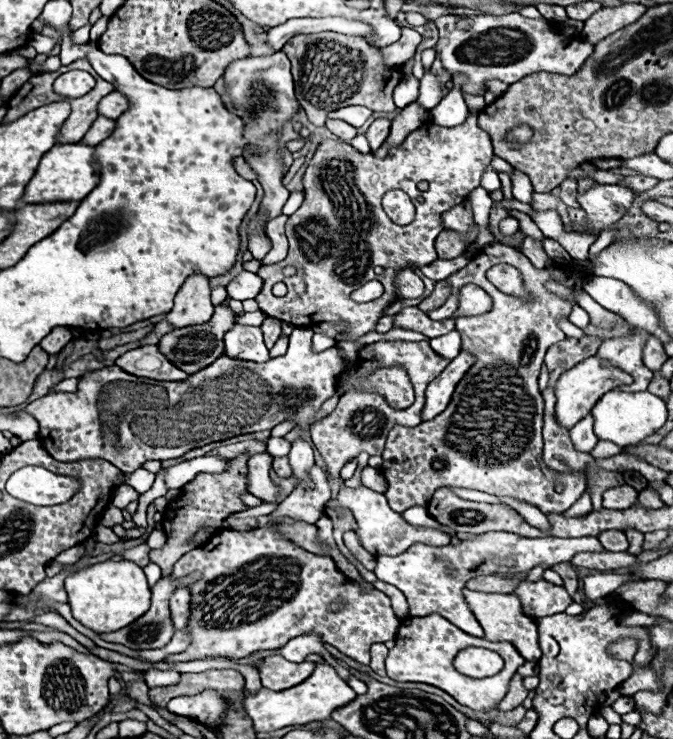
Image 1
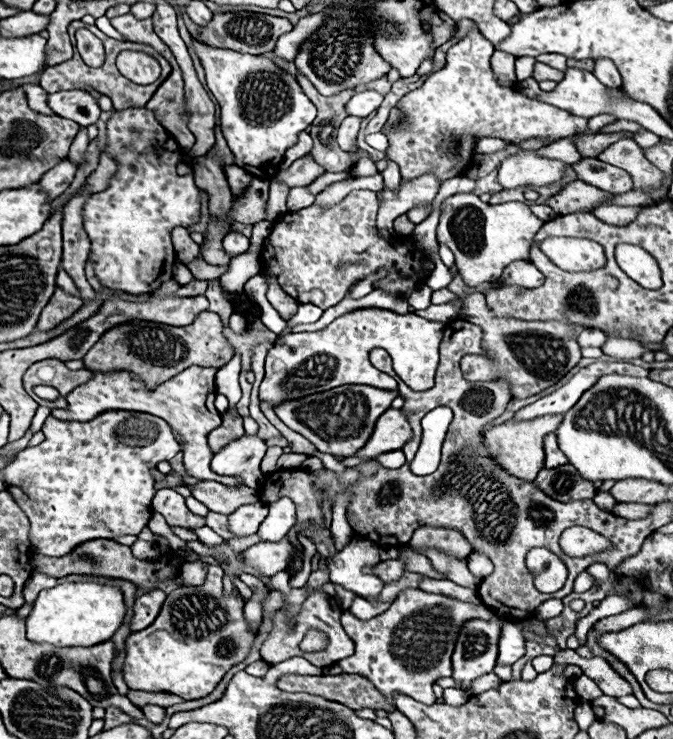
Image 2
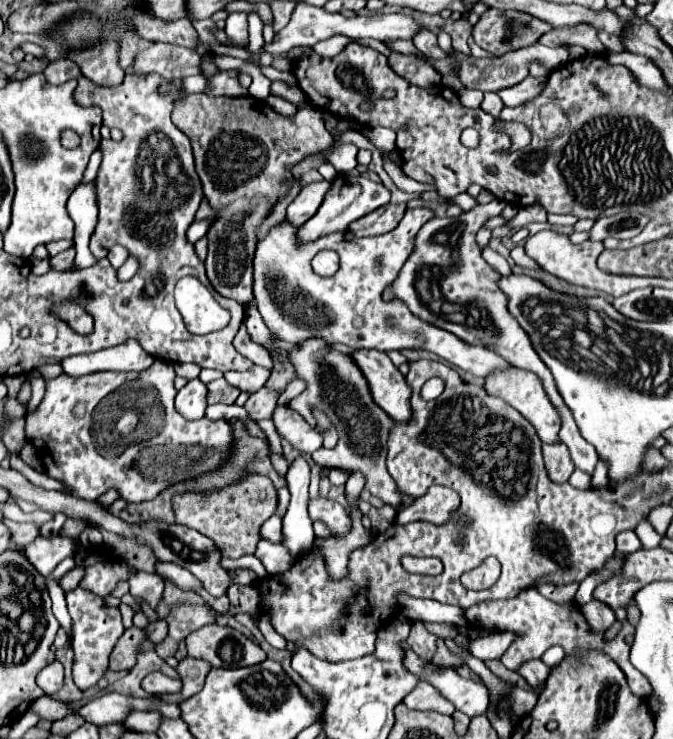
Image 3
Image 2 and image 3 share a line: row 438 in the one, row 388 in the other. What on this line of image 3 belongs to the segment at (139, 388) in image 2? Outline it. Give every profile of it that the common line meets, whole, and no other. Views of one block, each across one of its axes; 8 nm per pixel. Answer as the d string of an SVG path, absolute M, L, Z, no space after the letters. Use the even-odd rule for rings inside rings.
M198 378L188 382L176 394L176 410L188 420L200 420L206 410L206 392L206 384L202 384Z

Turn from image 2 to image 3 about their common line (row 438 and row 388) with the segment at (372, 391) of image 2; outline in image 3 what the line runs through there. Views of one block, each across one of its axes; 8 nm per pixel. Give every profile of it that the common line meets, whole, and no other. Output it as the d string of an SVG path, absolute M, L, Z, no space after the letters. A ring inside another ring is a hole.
M306 340L302 346L298 344L290 352L290 362L294 364L298 376L306 380L308 388L304 394L296 396L288 406L312 426L316 426L316 420L312 420L312 408L316 406L324 408L324 412L328 412L330 420L340 432L340 444L334 450L318 448L312 454L312 460L328 468L334 466L348 472L360 470L366 474L368 480L366 490L370 490L374 496L382 498L386 504L392 504L396 510L410 506L412 498L400 496L396 492L394 480L386 472L386 452L388 452L386 438L388 438L388 428L392 428L392 418L374 404L366 380L356 368L356 364L350 362L350 356L332 350L328 344L324 344L324 340Z

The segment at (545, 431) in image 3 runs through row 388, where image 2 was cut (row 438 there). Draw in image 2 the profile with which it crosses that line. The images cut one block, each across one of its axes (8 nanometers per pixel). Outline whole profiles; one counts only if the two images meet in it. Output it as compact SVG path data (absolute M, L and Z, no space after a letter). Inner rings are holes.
M556 414L556 416L540 416L534 420L510 420L500 426L492 426L490 430L484 432L488 452L512 476L532 482L536 478L536 474L544 468L544 448L542 448L544 436L548 436L550 432L556 432L560 422L562 422L562 416Z

